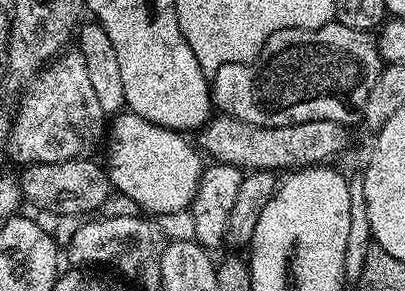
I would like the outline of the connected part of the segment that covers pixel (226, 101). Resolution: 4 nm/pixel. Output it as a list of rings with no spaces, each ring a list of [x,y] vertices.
[[[335,20],[326,23],[322,28],[314,28],[313,30],[303,30],[302,28],[282,28],[282,32],[274,32],[274,36],[270,36],[266,40],[266,44],[262,48],[262,52],[256,57],[255,62],[239,62],[238,64],[222,64],[211,75],[210,85],[212,87],[212,101],[215,109],[221,115],[231,116],[242,120],[246,124],[254,124],[255,126],[265,126],[266,128],[274,128],[275,126],[289,126],[290,124],[306,124],[310,120],[334,120],[335,122],[351,123],[351,118],[361,113],[366,104],[366,96],[370,96],[370,88],[374,88],[374,84],[378,80],[382,69],[382,59],[380,56],[380,48],[377,39],[373,37],[367,30],[355,30],[354,28],[346,28],[341,22]]]

